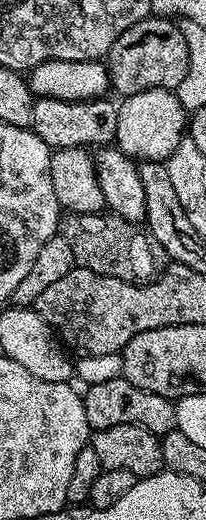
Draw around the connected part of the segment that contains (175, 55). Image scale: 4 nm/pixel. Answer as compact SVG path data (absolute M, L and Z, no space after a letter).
M151 17L116 37L108 56L110 85L122 97L153 87L177 89L188 72L188 65L188 45L179 24L170 17Z

